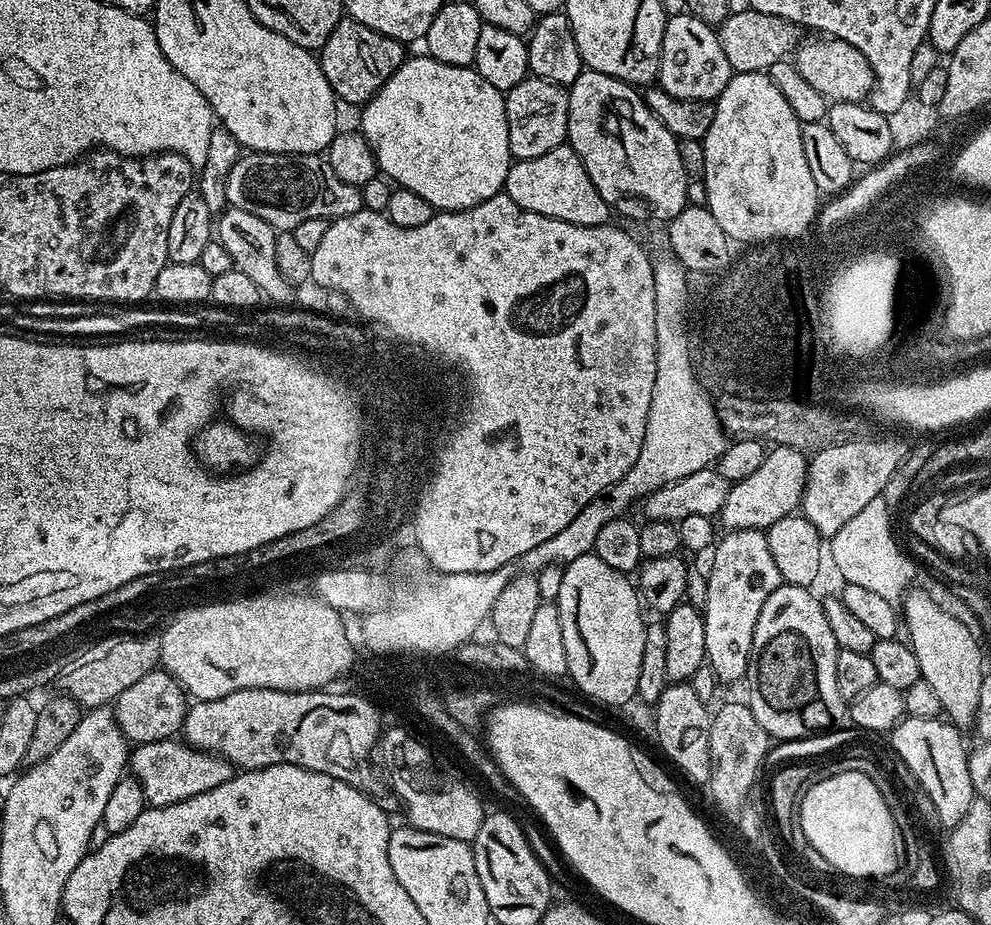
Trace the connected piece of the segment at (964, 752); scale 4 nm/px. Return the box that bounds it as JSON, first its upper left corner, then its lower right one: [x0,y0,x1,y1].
[890,715,974,830]

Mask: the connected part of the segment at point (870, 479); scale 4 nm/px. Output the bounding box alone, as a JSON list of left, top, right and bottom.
[801,436,906,538]

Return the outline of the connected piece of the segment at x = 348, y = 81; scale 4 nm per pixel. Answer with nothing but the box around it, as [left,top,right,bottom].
[318,18,406,106]

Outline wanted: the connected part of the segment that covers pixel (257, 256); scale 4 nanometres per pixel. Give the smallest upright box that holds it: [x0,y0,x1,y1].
[214,206,294,306]

